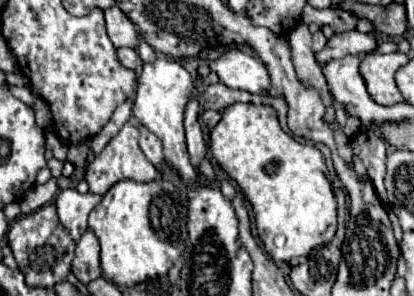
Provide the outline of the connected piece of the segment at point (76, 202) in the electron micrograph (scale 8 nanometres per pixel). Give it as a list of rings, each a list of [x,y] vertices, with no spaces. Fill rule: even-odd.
[[[73,188],[59,192],[59,198],[55,200],[57,216],[73,240],[79,240],[79,236],[87,230],[87,216],[99,202],[99,194],[79,194]]]

